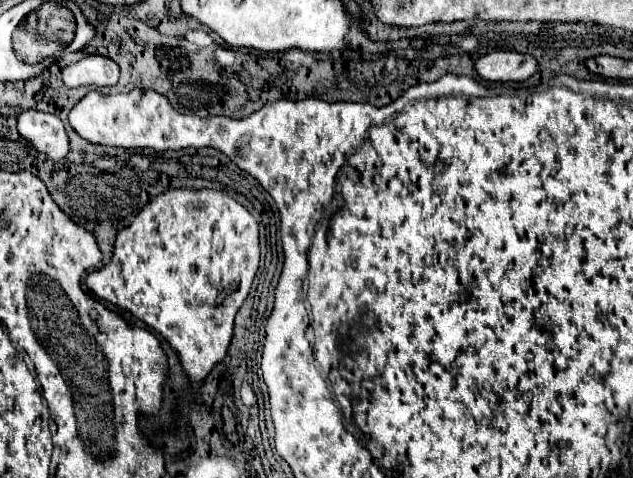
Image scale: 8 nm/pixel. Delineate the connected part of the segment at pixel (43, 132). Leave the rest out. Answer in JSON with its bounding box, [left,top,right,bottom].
[18,110,70,160]

